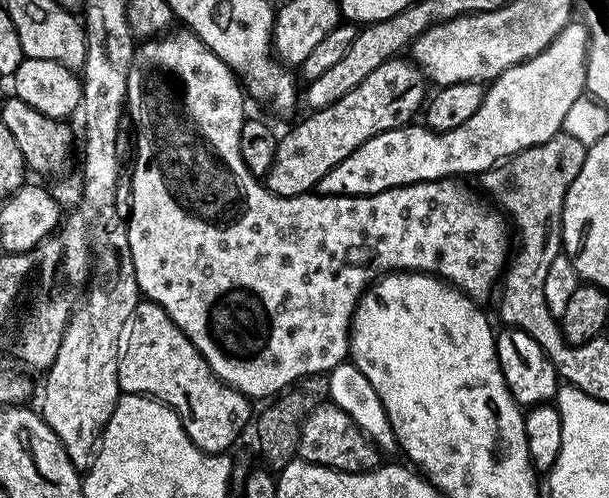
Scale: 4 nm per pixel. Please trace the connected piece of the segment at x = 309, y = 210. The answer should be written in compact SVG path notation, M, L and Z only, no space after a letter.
M184 28L178 31L178 34L169 32L164 36L142 41L136 47L133 66L129 69L127 118L128 121L129 118L133 121L133 126L137 129L137 159L133 162L133 183L129 186L129 210L127 206L131 260L135 260L135 280L141 294L148 301L159 304L163 312L167 312L169 319L187 335L191 344L195 344L195 348L201 353L203 360L207 360L211 372L220 382L235 388L244 398L269 400L288 390L301 378L334 370L338 364L349 358L349 328L353 325L357 302L372 283L387 274L431 274L457 287L478 304L484 303L484 298L492 290L494 293L505 273L507 255L511 250L511 230L506 219L492 205L485 206L486 199L480 193L477 195L471 187L464 186L461 183L464 181L456 177L447 177L440 181L393 187L378 194L357 197L310 192L294 198L276 198L254 178L247 164L243 164L243 156L239 156L239 132L247 117L247 98L243 93L242 83L229 69L228 64L219 60L219 56L215 56L215 52L207 49L195 35Z

